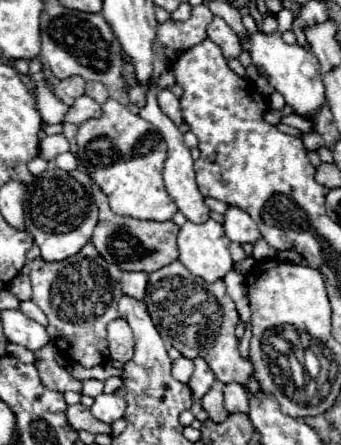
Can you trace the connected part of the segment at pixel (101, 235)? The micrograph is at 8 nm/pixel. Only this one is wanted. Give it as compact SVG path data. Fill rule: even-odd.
M93 182L92 194L95 204L99 208L99 222L95 226L91 242L107 262L121 266L121 270L125 270L125 272L135 272L135 270L155 272L179 258L179 250L177 250L179 226L173 220L155 222L155 220L137 220L137 218L121 216L121 214L111 212L105 194Z

